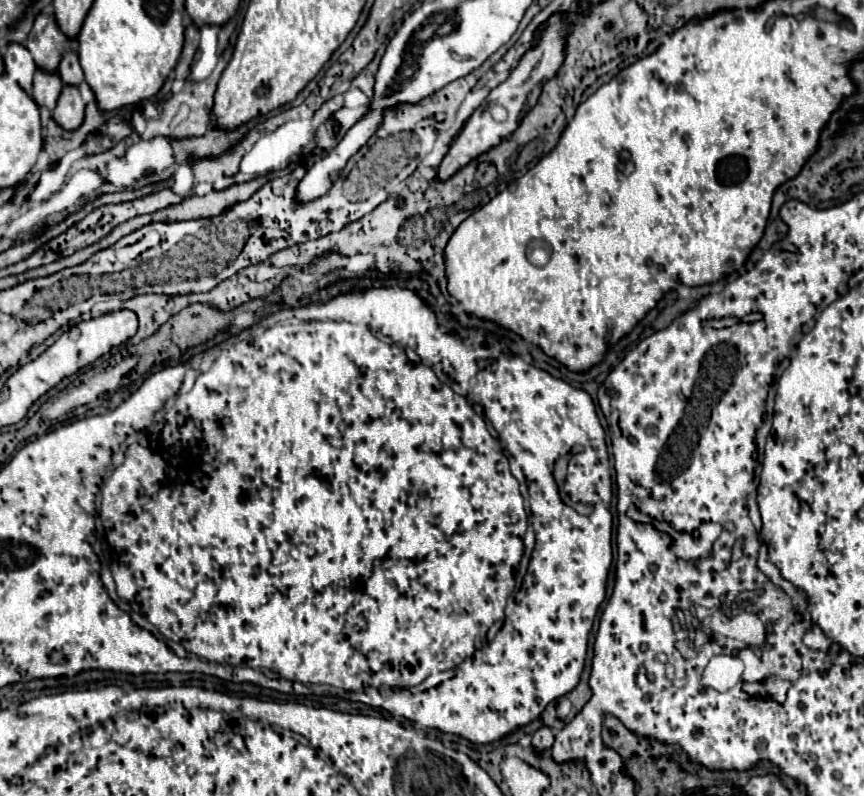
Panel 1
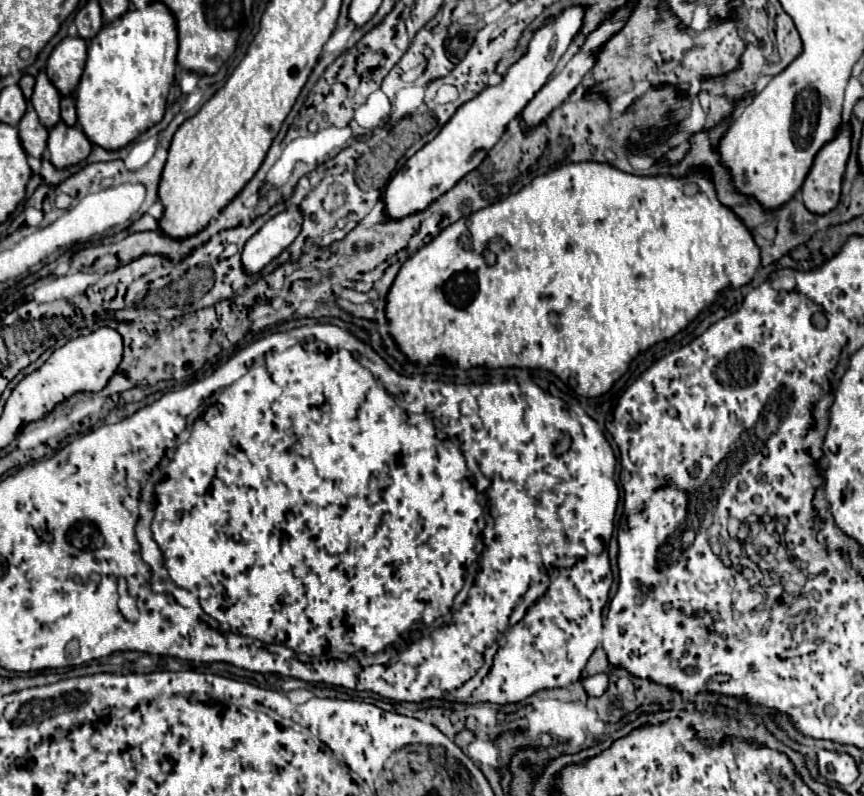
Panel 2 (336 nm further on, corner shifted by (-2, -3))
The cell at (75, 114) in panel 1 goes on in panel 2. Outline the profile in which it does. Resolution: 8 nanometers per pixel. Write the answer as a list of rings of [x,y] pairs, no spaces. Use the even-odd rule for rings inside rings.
[[[62,120],[50,130],[48,152],[50,162],[56,168],[66,168],[84,160],[92,150],[92,144],[80,126],[68,126]]]

